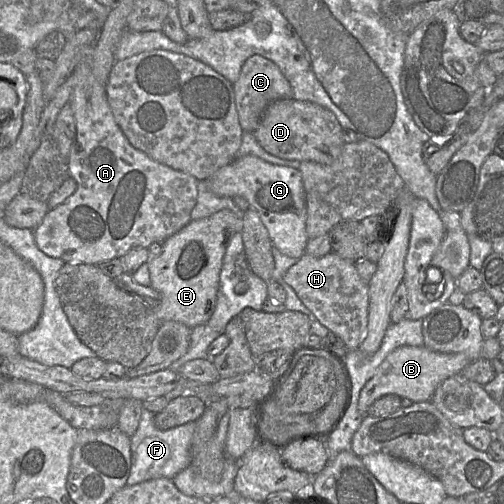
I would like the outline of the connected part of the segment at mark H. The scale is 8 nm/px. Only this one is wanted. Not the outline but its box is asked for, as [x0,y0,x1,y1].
[283,252,369,350]

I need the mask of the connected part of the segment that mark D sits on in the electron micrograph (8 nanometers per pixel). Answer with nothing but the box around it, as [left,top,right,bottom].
[253,98,343,165]

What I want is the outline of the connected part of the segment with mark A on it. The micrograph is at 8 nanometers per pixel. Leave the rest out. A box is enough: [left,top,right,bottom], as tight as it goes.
[34,55,199,265]

